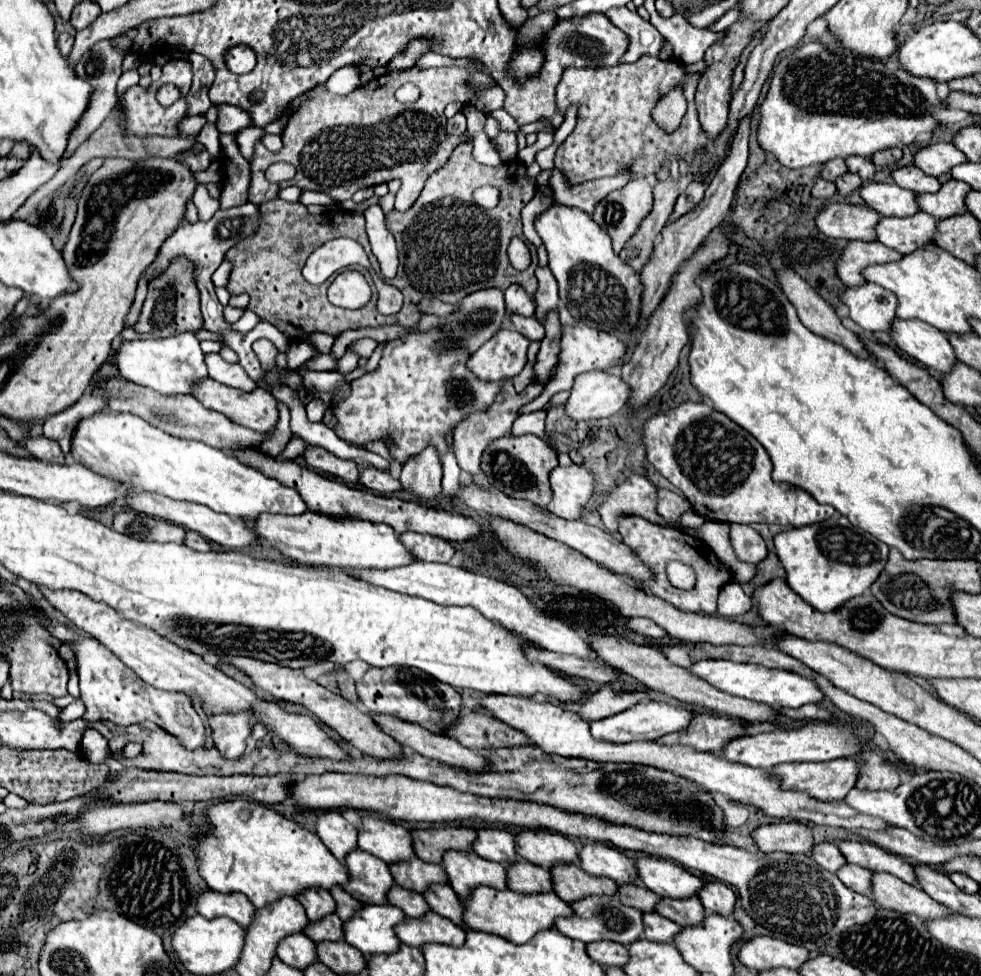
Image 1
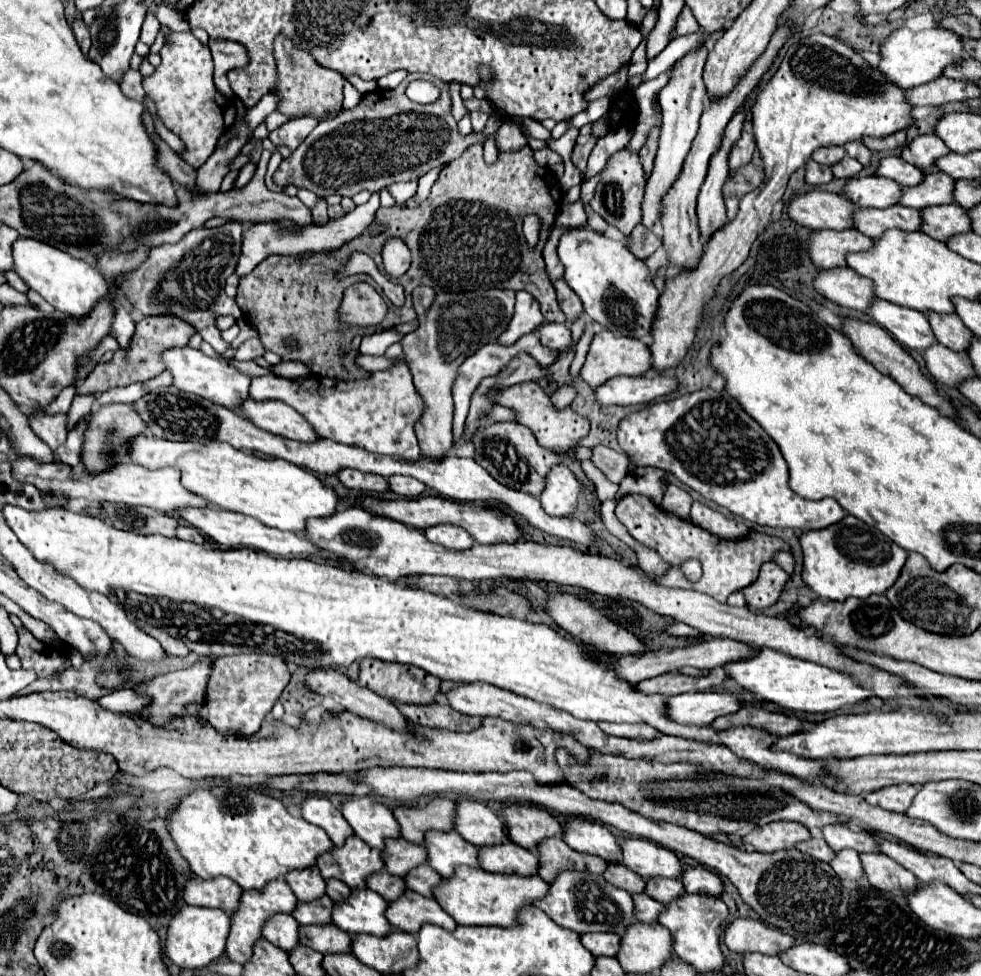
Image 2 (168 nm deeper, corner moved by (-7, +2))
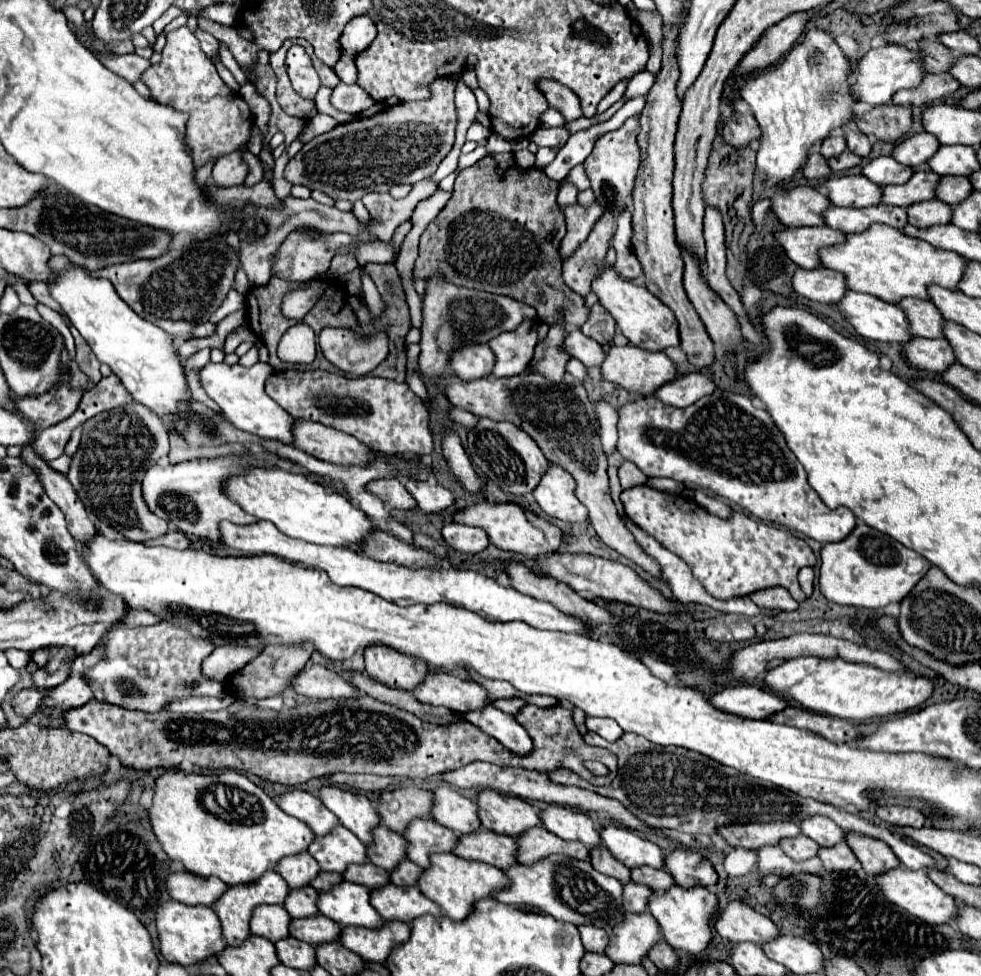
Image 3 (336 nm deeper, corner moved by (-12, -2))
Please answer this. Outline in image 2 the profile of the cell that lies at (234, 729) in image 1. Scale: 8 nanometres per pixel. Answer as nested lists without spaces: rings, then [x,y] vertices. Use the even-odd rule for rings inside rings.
[[[239,654],[221,656],[213,662],[207,684],[207,720],[221,734],[251,736],[271,712],[289,682],[287,664],[271,654]]]

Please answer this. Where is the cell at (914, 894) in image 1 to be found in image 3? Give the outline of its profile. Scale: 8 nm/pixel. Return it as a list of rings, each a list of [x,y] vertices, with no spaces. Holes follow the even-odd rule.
[[[852,830],[844,832],[844,838],[866,874],[878,876],[878,874],[888,872],[890,868],[900,866],[900,862],[896,862],[896,856],[892,854],[886,842],[880,842],[876,838],[870,838],[866,834],[852,832]]]

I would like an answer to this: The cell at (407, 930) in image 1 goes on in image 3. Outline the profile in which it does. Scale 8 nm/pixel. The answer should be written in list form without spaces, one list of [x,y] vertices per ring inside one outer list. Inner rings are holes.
[[[382,886],[382,890],[370,890],[370,904],[382,916],[382,920],[400,920],[410,924],[422,914],[440,916],[440,908],[426,898],[416,886]]]

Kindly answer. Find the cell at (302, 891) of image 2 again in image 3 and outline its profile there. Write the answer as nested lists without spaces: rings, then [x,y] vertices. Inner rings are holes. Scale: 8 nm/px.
[[[300,852],[282,858],[276,866],[276,872],[286,880],[290,888],[296,888],[296,886],[306,886],[316,876],[316,872],[320,872],[320,866],[308,852]]]

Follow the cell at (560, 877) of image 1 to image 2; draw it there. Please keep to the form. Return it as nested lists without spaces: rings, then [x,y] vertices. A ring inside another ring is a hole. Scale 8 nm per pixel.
[[[549,838],[547,842],[543,842],[543,846],[539,846],[539,876],[551,884],[565,870],[591,872],[601,876],[607,870],[607,862],[571,850],[561,838]]]

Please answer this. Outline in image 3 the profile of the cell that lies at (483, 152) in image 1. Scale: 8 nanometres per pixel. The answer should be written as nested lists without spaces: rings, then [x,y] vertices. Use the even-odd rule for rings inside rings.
[[[490,134],[490,138],[488,138],[488,144],[486,144],[486,150],[488,150],[490,154],[512,152],[512,144],[510,144],[510,142],[504,142],[504,138],[500,138],[498,134]]]

